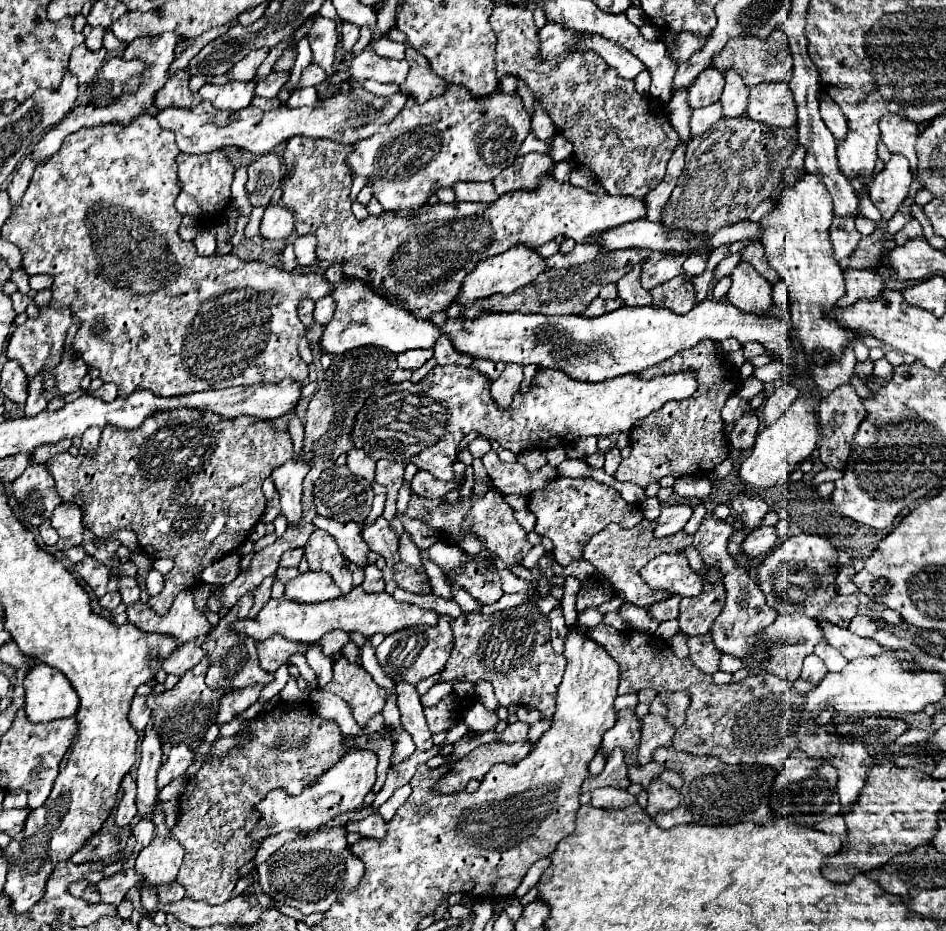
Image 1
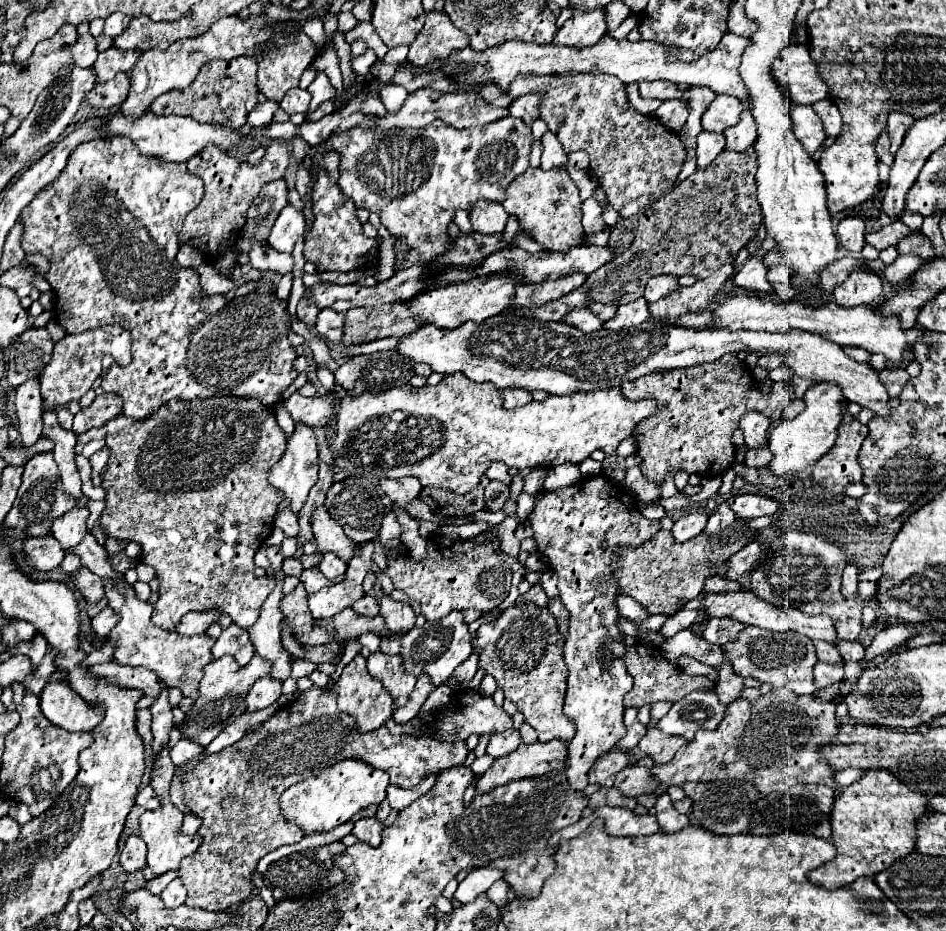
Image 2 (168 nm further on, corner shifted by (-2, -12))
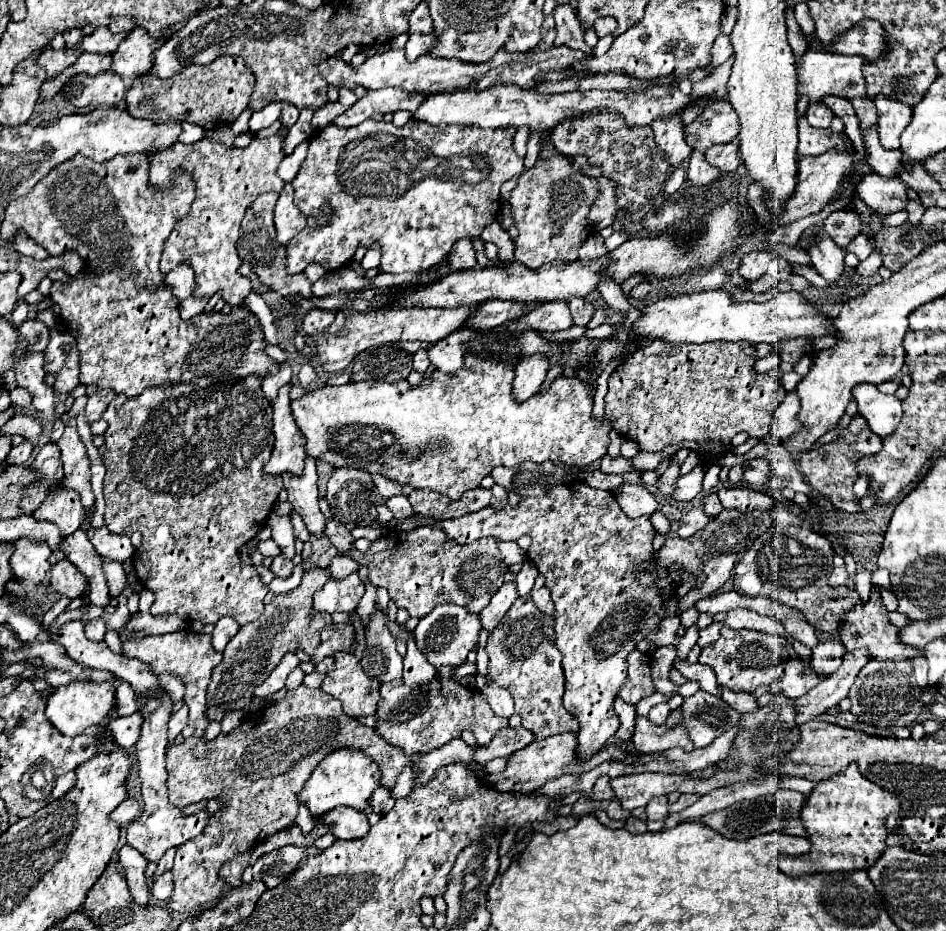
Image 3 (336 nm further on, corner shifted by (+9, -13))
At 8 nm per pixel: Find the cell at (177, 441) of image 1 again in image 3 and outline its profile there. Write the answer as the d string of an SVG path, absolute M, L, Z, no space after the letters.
M248 376L248 378L236 378L224 384L208 386L208 388L194 388L188 384L170 384L166 382L164 386L148 388L142 392L138 398L124 398L122 394L116 396L108 410L102 416L108 424L108 430L104 434L106 440L106 452L104 452L104 464L106 464L106 478L104 478L104 498L106 498L106 514L104 514L104 524L110 532L114 534L126 534L130 536L134 530L142 532L142 544L134 552L132 562L136 576L144 588L154 590L156 600L150 608L152 616L158 614L176 614L184 620L198 620L202 624L216 624L222 616L232 616L240 626L246 622L252 622L262 616L264 612L264 596L268 594L268 586L260 580L256 568L244 566L240 560L240 548L248 544L264 526L266 520L274 508L274 502L278 498L278 492L282 490L282 478L280 476L268 476L262 474L262 466L268 462L274 446L274 436L272 436L272 406L264 398L260 390L260 380L258 376Z

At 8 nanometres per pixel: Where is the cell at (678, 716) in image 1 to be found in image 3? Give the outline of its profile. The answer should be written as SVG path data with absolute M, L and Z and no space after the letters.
M702 690L694 696L684 698L680 714L682 718L678 726L688 730L690 740L696 748L708 746L714 738L734 728L740 718L740 714L736 710L730 710L730 706L718 696L712 696Z

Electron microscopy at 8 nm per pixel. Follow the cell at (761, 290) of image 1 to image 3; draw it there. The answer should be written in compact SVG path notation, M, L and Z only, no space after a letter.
M760 250L760 252L750 252L750 254L746 254L746 256L742 258L742 262L740 262L740 276L742 276L744 280L748 280L748 282L758 280L758 278L766 272L768 264L770 264L774 258L776 258L776 254L772 254L772 252L768 252L768 250Z

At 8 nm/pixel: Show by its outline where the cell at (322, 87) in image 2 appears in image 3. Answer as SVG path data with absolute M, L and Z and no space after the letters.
M300 110L300 116L298 116L298 122L290 128L288 136L286 136L286 142L284 142L284 154L292 154L292 150L308 140L312 136L312 126L310 126L310 120L312 120L312 110Z

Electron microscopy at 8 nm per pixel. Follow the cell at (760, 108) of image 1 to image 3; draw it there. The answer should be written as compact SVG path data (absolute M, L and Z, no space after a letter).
M804 116L798 118L798 154L800 156L818 156L824 154L826 150L844 150L844 134L832 138L828 130L816 130L812 128Z

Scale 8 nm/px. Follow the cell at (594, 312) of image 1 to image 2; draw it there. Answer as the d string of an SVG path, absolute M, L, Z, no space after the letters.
M573 309L569 313L569 317L563 317L563 321L585 333L593 333L593 331L601 329L601 321L597 317L593 317L593 313L589 313L589 309Z

